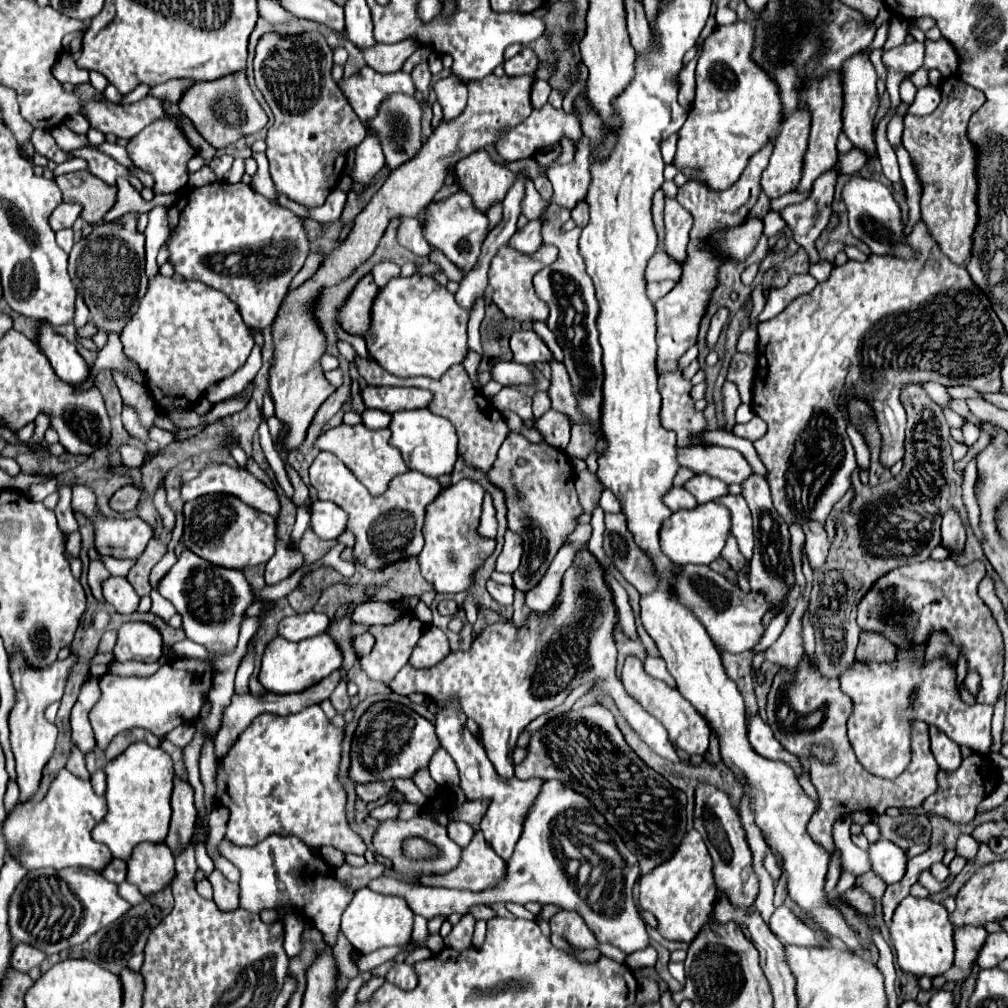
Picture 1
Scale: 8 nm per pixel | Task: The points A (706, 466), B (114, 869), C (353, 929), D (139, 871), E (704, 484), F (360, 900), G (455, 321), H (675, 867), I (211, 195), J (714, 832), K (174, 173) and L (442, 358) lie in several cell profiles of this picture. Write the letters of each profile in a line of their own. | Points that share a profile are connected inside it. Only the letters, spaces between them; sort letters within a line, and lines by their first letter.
A
B
C F
D
E
G L
H
I
J
K

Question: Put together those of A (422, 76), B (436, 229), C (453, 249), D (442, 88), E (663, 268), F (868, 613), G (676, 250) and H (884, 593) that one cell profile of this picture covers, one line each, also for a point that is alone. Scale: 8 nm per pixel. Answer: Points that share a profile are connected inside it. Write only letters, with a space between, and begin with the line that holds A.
A
B C
D
E
F H
G

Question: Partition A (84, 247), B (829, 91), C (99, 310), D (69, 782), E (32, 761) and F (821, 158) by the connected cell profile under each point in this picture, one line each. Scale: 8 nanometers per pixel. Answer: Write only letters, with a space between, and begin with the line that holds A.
A C
B F
D
E

